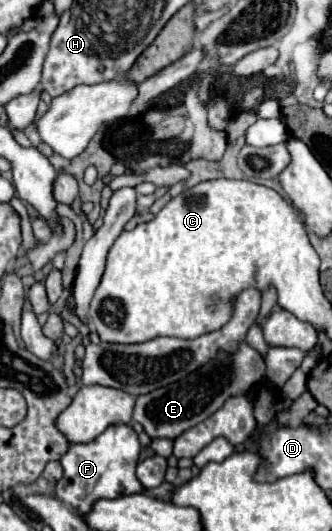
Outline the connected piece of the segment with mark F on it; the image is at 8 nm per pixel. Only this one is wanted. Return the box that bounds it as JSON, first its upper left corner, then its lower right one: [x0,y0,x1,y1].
[53,424,145,514]

